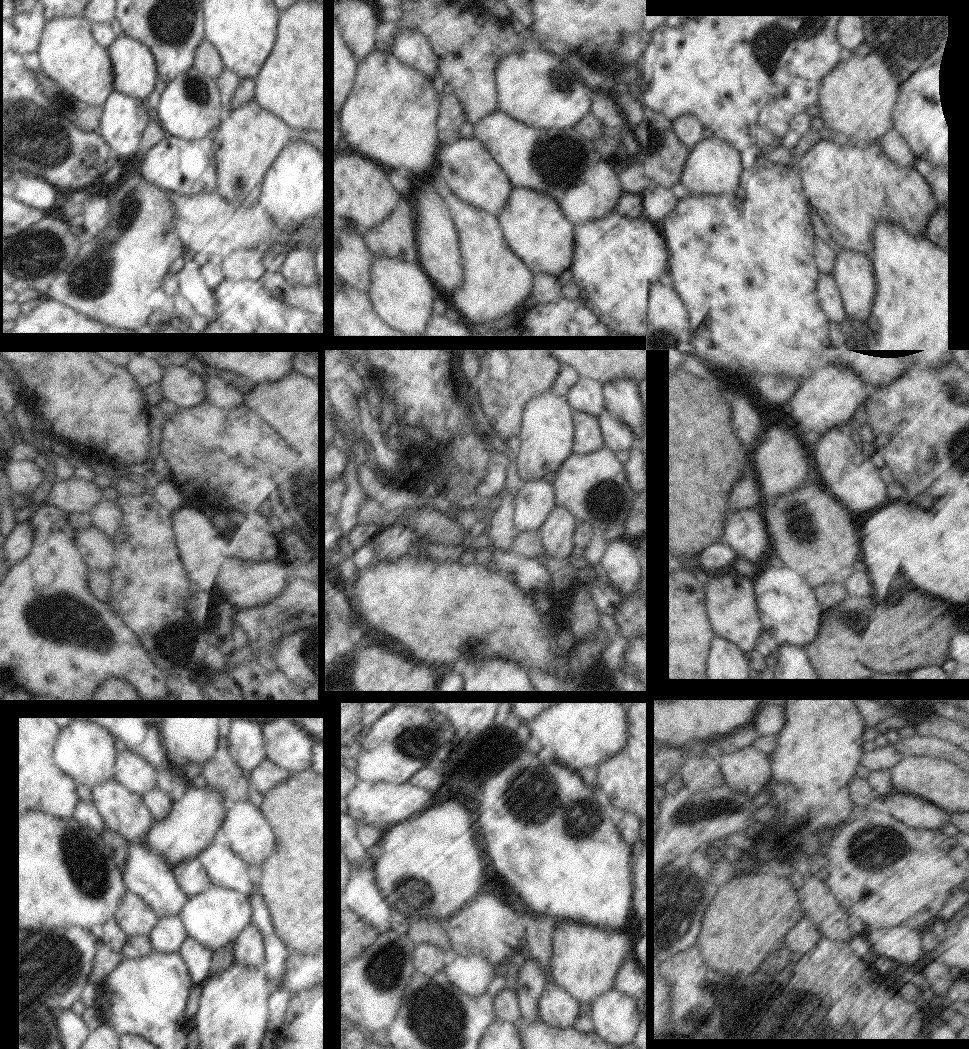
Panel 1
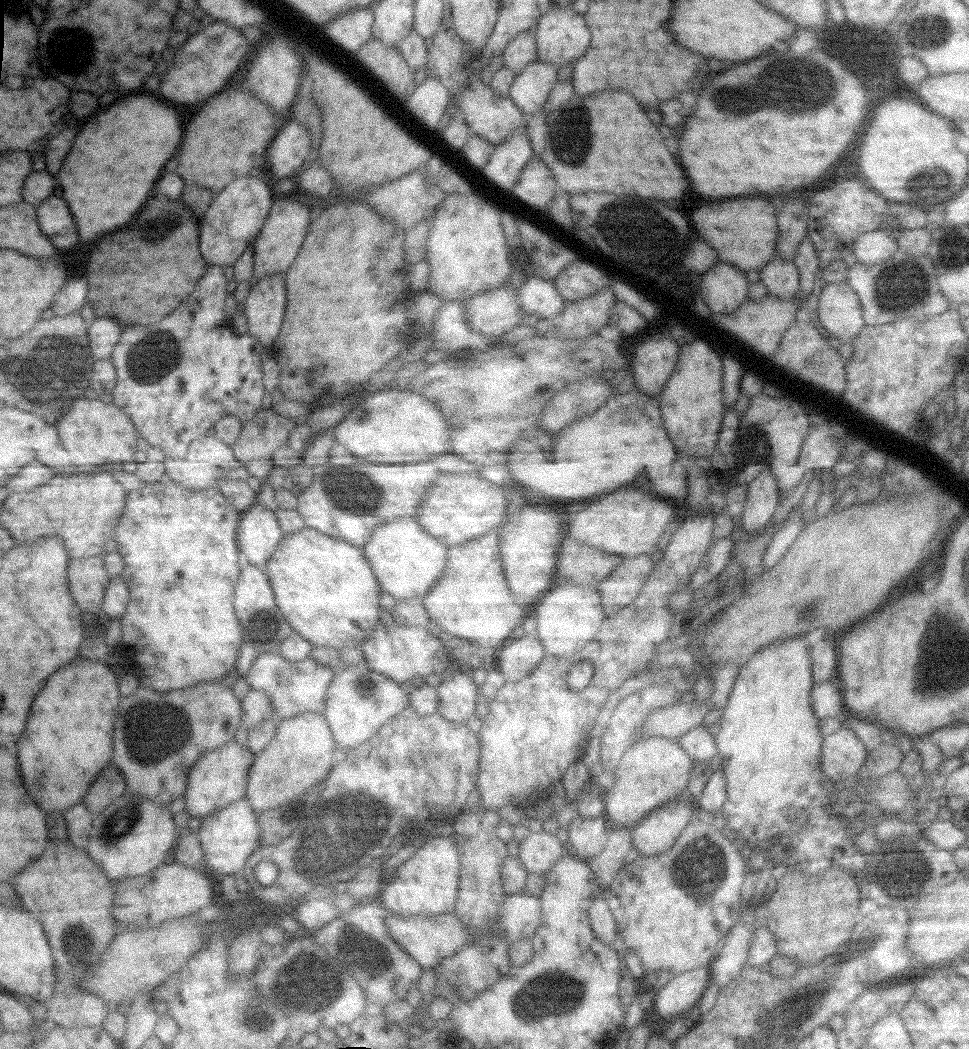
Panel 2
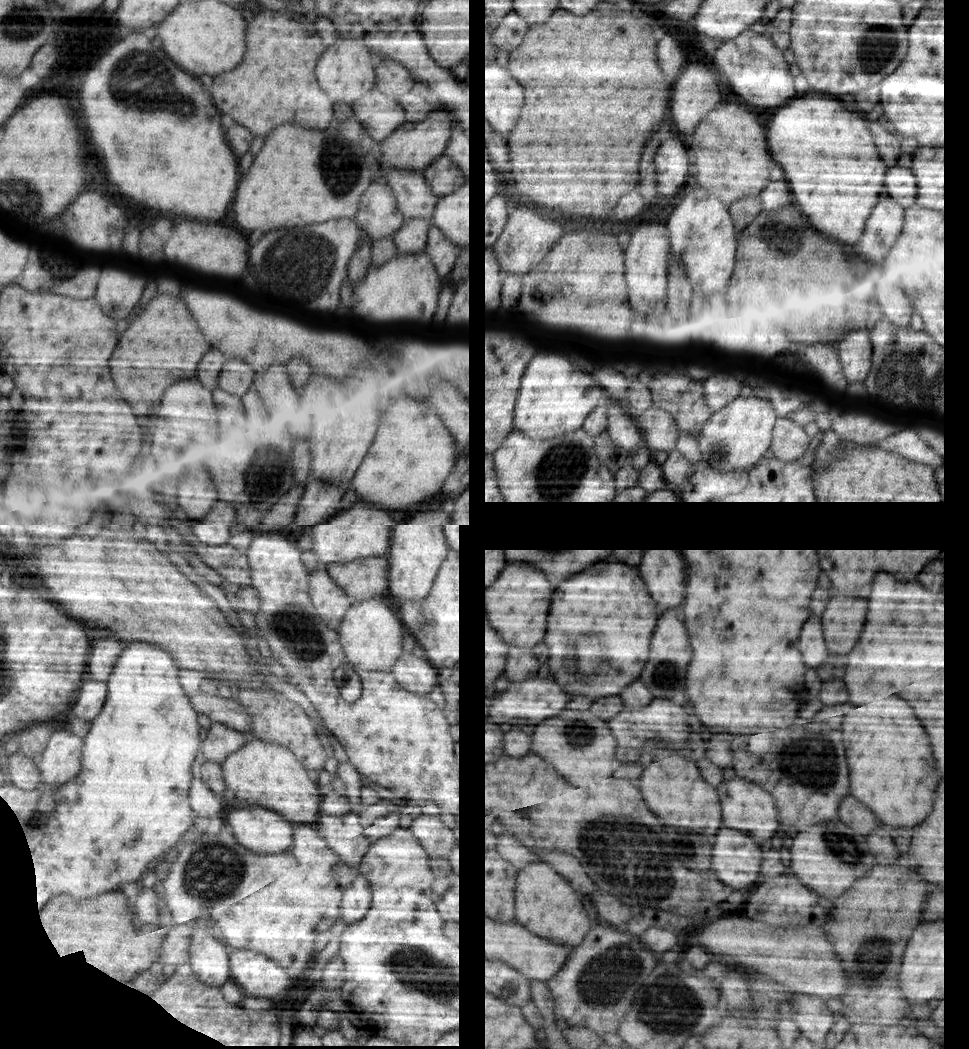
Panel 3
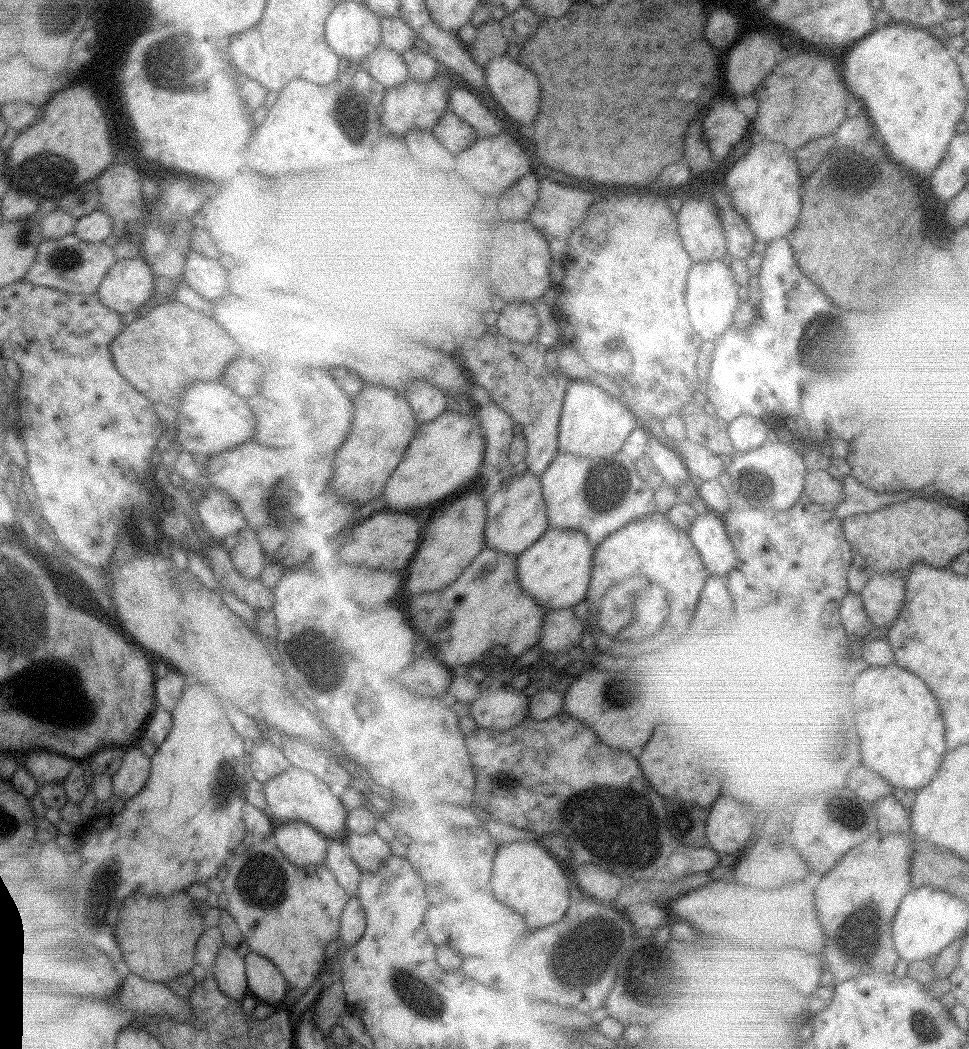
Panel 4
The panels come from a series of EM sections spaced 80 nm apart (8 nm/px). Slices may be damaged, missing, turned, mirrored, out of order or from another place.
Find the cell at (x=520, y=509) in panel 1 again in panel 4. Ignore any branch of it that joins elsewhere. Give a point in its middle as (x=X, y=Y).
(x=222, y=515)

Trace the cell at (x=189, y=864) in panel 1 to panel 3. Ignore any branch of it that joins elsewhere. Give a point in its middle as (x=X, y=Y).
(x=444, y=177)

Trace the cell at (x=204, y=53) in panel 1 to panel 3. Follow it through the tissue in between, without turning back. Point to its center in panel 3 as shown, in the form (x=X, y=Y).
(x=858, y=818)

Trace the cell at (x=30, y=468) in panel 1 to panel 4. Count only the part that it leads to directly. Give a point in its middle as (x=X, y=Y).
(x=366, y=852)

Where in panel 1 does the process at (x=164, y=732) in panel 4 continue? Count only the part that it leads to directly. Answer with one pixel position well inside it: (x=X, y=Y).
(x=771, y=720)

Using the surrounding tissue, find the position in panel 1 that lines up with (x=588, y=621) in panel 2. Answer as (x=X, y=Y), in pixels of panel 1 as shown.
(x=387, y=301)

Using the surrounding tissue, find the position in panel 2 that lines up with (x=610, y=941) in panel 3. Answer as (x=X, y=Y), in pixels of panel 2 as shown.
(x=362, y=917)

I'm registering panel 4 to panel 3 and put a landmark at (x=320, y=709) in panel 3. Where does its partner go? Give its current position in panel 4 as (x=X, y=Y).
(x=338, y=731)

